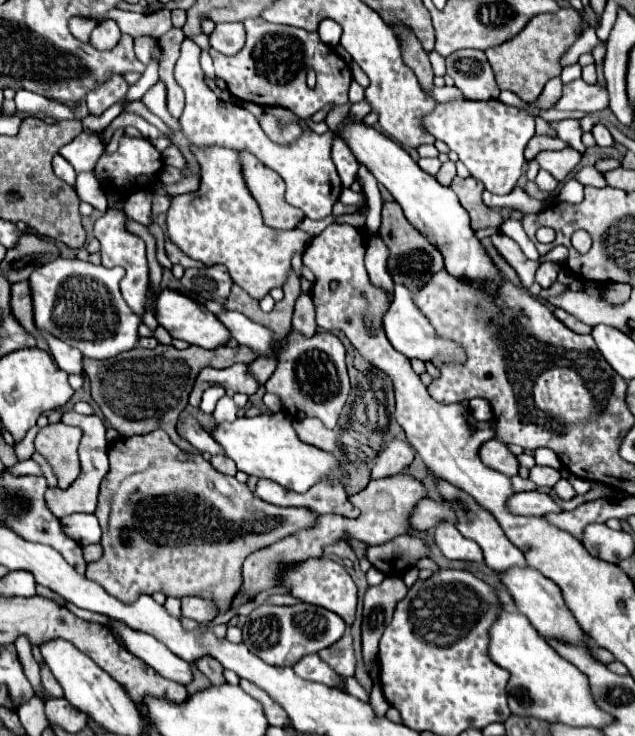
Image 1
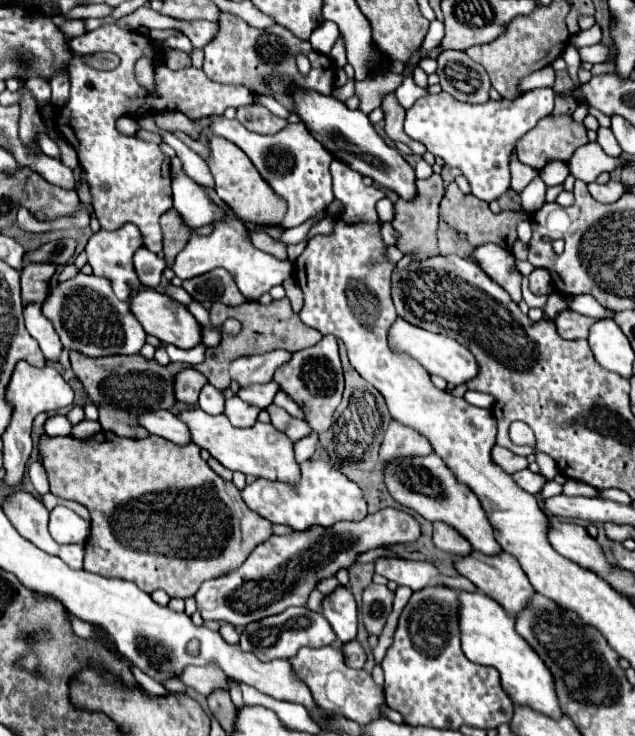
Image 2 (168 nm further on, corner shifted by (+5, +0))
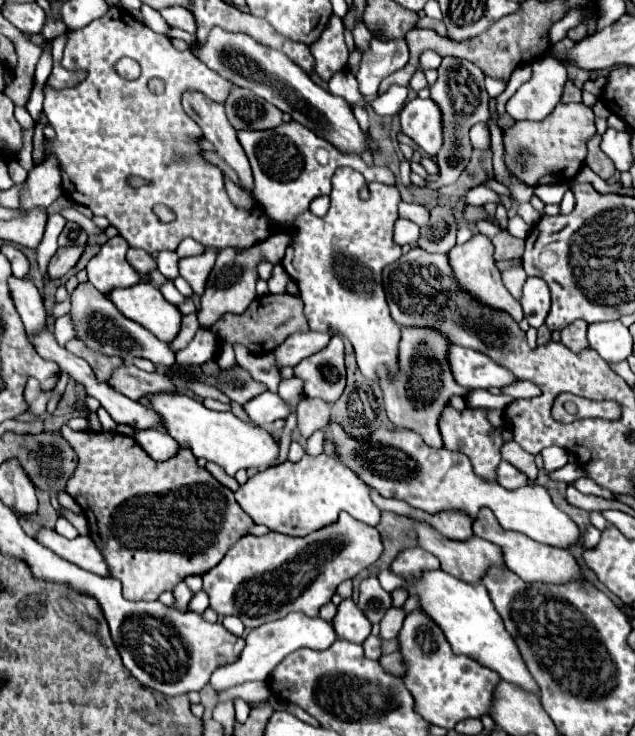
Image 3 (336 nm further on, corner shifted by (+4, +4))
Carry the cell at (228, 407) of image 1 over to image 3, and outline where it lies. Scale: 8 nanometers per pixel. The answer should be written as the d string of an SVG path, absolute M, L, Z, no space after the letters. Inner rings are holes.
M264 392L256 396L256 400L250 400L248 404L244 404L244 410L250 416L250 420L258 426L272 424L274 420L288 418L290 414L290 406L274 392Z

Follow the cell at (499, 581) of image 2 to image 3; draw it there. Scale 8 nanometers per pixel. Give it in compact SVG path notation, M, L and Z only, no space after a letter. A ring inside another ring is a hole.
M418 524L416 526L416 540L418 540L418 546L430 554L434 554L440 564L442 564L442 570L464 580L464 582L478 582L484 572L490 568L490 566L504 566L504 562L500 560L500 548L496 548L494 544L488 544L486 540L480 540L476 536L468 538L468 540L448 540L446 536L442 536L440 532L436 532L432 526L428 524Z

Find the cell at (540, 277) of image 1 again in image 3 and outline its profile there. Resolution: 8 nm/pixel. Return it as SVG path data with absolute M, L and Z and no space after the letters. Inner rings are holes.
M528 278L522 290L520 304L524 310L524 320L528 320L532 328L540 328L550 312L548 284L544 284L544 280L540 278Z

